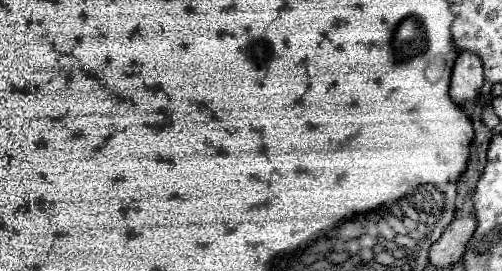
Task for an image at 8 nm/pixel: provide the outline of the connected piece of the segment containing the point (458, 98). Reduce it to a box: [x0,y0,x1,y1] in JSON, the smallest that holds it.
[452,52,484,104]

